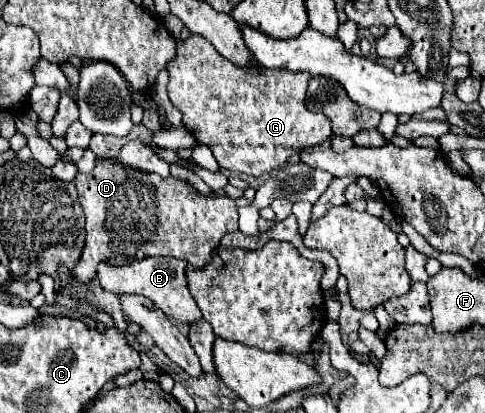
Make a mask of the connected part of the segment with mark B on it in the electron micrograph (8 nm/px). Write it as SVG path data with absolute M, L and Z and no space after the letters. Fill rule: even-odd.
M145 258L131 262L127 266L109 266L109 262L101 262L97 266L97 278L101 286L113 294L141 294L153 300L155 306L159 306L169 318L177 322L191 324L201 318L201 310L191 296L187 284L185 284L185 260L177 258Z

